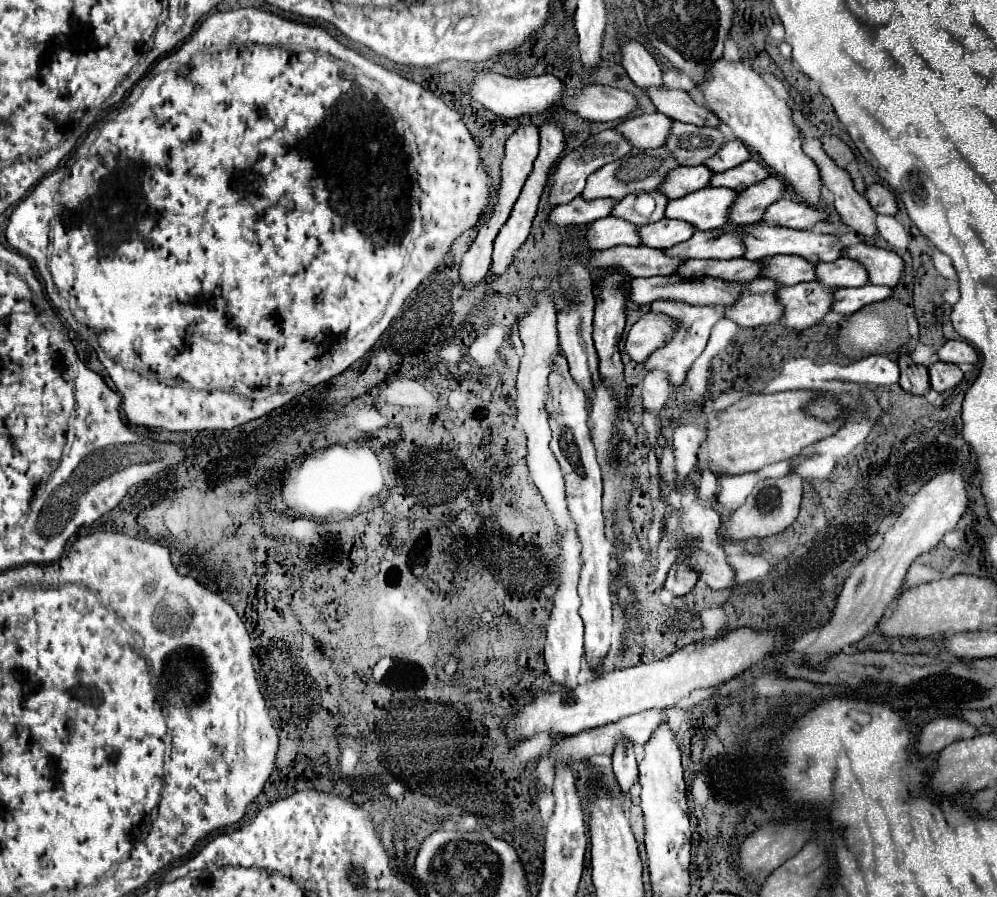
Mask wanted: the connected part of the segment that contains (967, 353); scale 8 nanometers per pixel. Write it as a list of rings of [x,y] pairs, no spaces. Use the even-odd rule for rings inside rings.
[[[948,340],[940,350],[938,350],[938,358],[942,362],[950,362],[950,364],[962,364],[962,362],[970,362],[974,364],[978,360],[976,350],[966,344],[964,340]]]

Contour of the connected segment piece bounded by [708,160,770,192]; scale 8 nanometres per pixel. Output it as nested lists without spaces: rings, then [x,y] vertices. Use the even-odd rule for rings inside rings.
[[[746,160],[746,162],[742,162],[736,168],[730,168],[726,172],[718,172],[718,174],[712,174],[708,186],[724,186],[724,188],[730,188],[730,190],[740,192],[746,186],[756,184],[756,182],[760,182],[766,176],[770,176],[766,168],[762,168],[756,160]]]

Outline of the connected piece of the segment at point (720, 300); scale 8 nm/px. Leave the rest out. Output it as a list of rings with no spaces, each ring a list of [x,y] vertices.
[[[652,276],[652,278],[632,278],[628,288],[628,298],[634,304],[652,304],[654,300],[676,300],[698,306],[730,306],[740,296],[744,284],[720,282],[714,278],[680,278],[680,276]]]

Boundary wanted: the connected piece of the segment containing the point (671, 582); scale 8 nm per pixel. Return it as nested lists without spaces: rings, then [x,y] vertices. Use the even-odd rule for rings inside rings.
[[[680,554],[680,558],[672,564],[672,568],[668,572],[668,580],[666,580],[664,588],[676,596],[684,596],[694,588],[698,578],[700,578],[700,572],[694,570],[692,566],[688,566],[684,560],[684,554]]]

